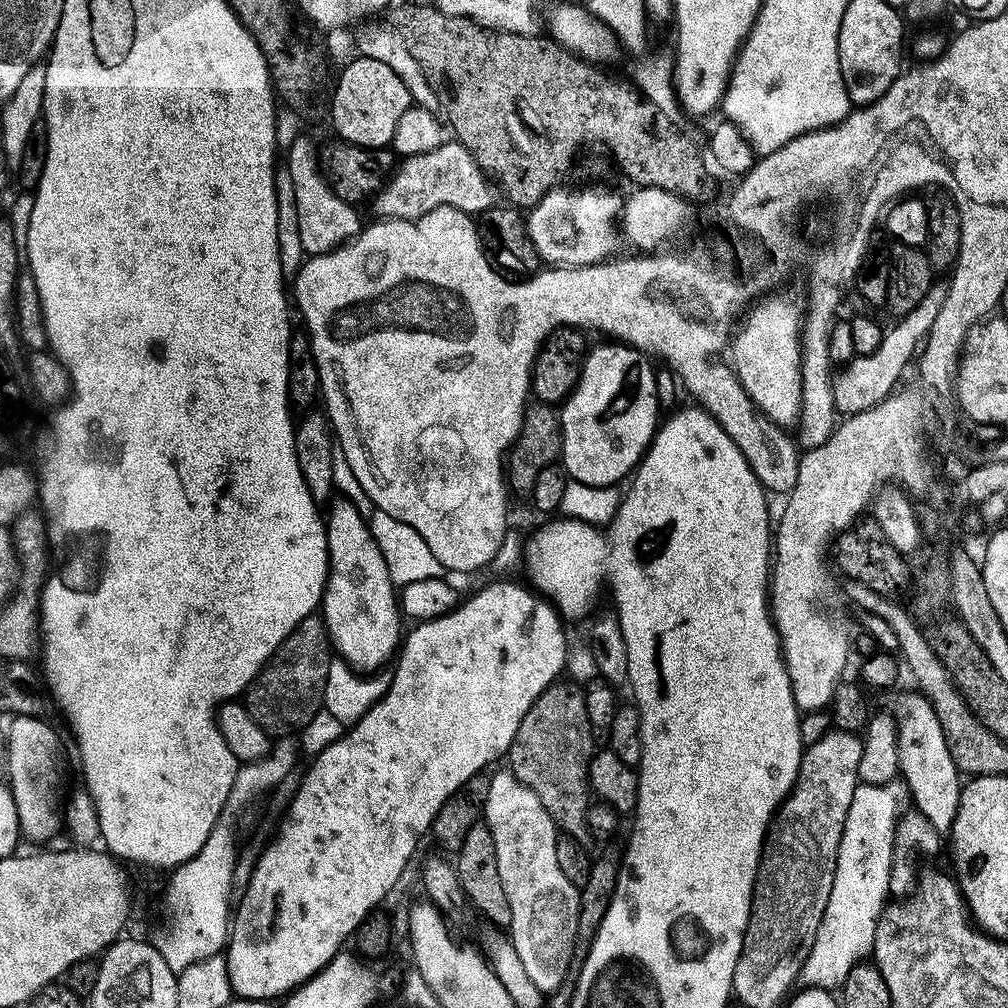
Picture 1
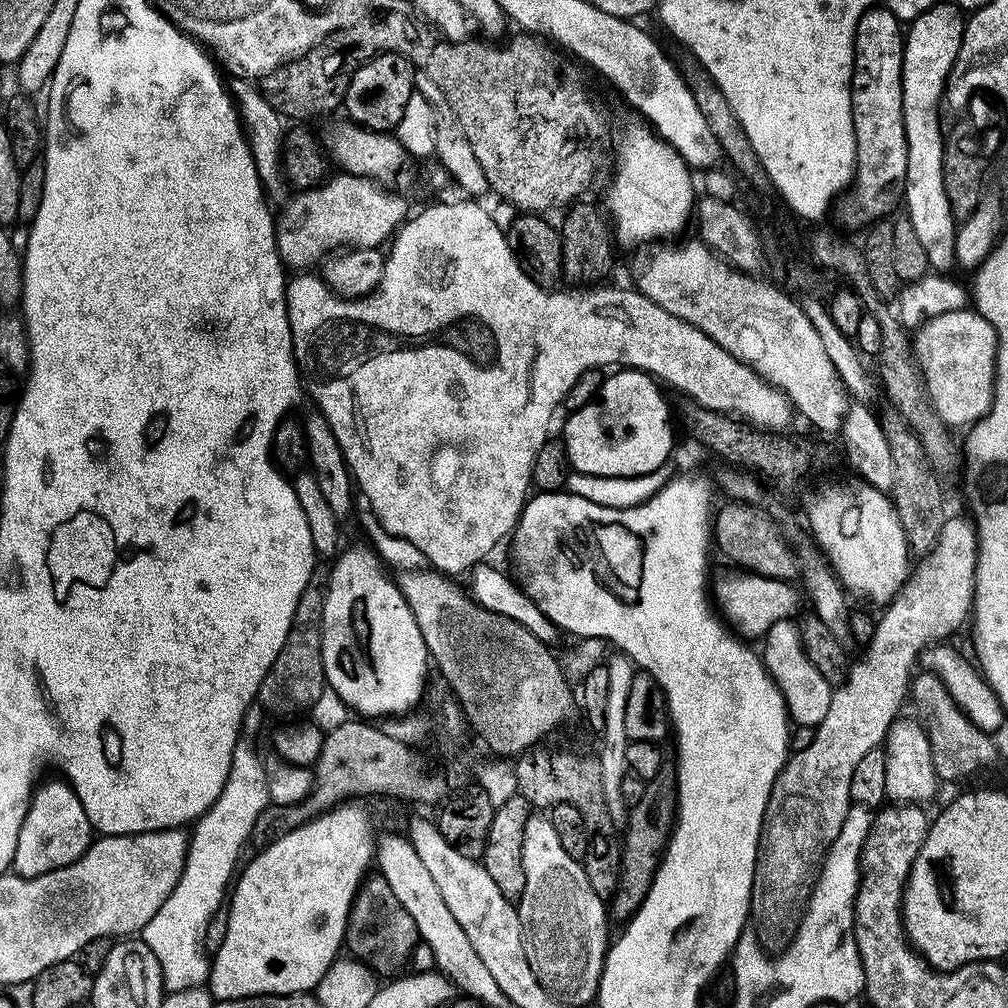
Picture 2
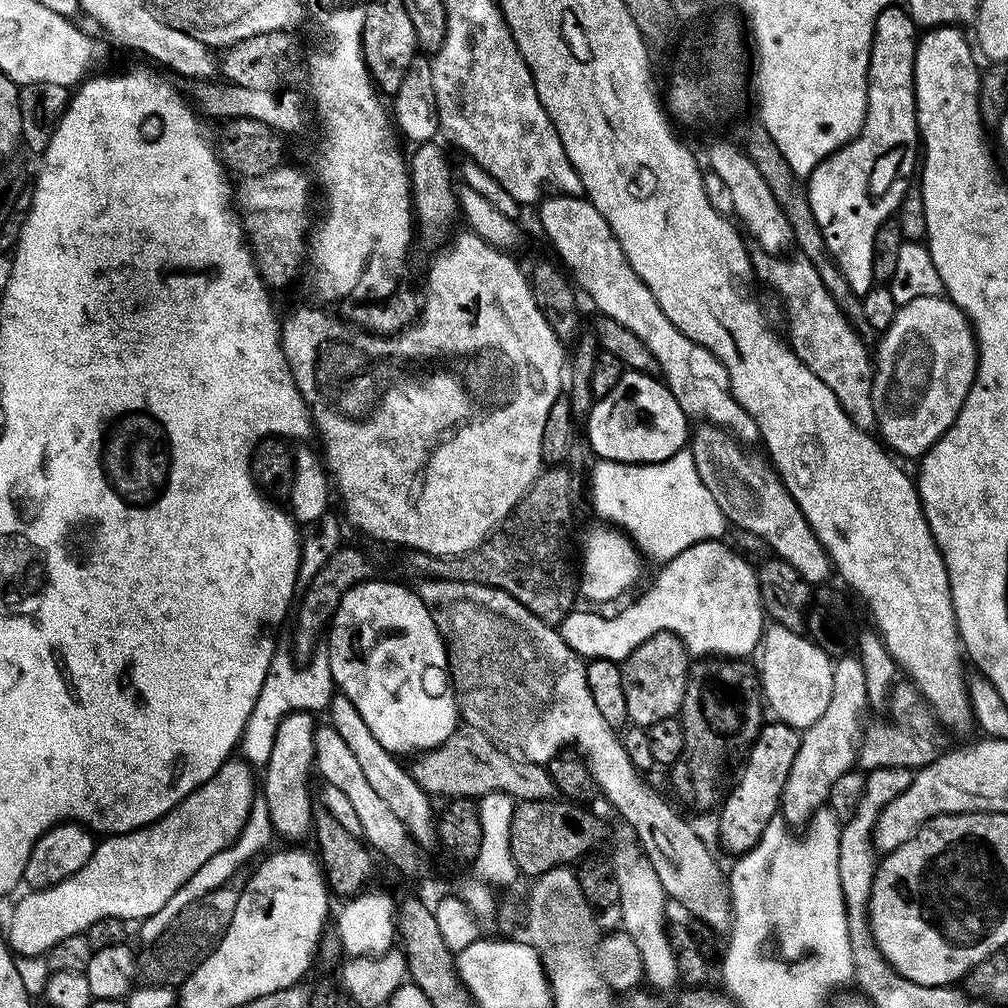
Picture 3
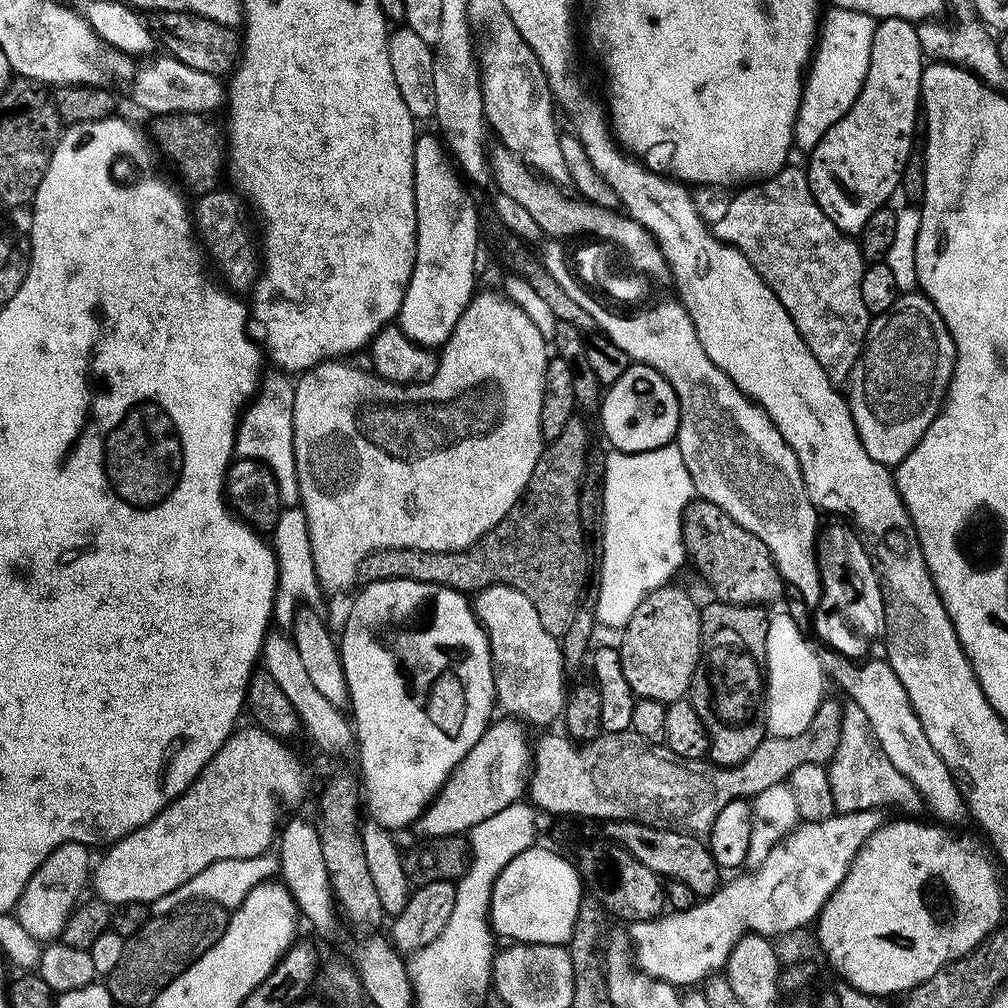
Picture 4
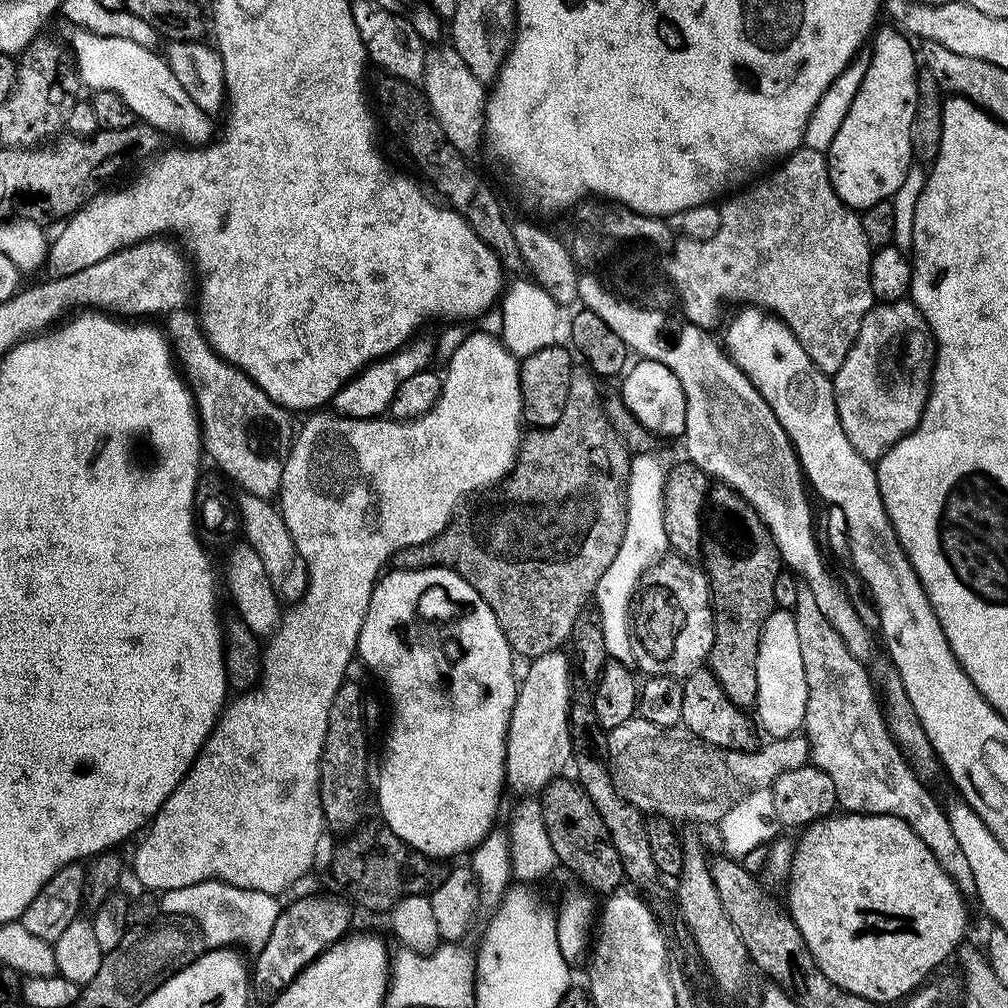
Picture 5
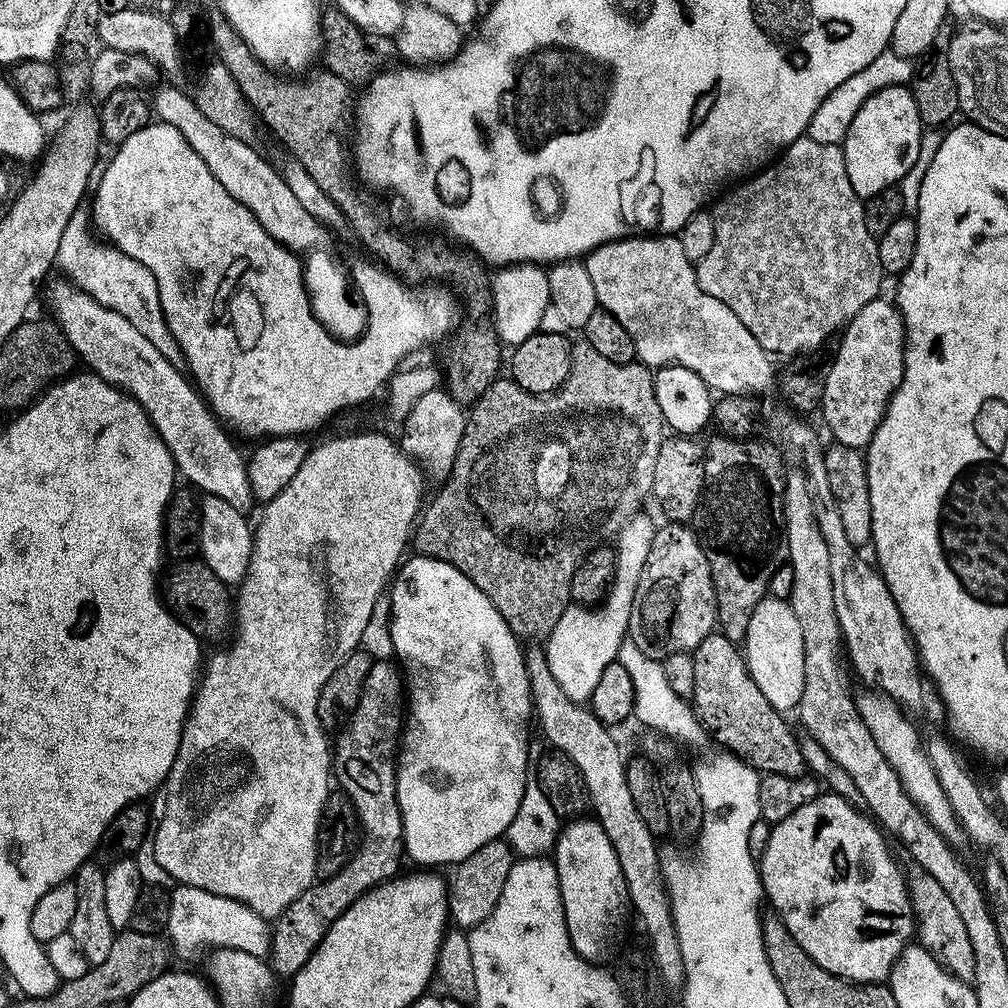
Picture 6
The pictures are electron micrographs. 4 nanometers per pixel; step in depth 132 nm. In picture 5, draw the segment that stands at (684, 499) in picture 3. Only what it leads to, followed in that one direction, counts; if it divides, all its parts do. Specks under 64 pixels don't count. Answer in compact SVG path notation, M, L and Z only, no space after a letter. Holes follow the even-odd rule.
M651 451L631 457L628 466L626 530L618 546L618 554L614 554L614 562L610 562L606 574L602 574L594 593L594 604L600 613L609 657L629 666L635 665L637 658L630 627L630 609L636 589L640 586L645 570L669 551L664 525L664 483L668 481L669 469L664 468L663 462L656 455L655 451Z

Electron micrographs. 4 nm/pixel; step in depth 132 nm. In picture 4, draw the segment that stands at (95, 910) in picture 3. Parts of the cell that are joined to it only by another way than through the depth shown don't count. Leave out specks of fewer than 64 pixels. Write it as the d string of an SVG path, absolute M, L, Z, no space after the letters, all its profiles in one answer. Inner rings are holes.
M255 726L242 728L233 731L228 741L218 750L218 754L214 754L212 761L201 770L199 778L177 800L167 804L146 826L142 826L138 830L134 830L130 835L122 837L121 840L116 841L115 844L105 851L108 853L101 858L100 865L98 863L95 865L90 877L91 890L93 888L96 891L93 893L103 900L105 904L109 906L119 906L121 904L151 905L152 901L162 898L166 894L178 890L178 886L190 882L190 878L194 878L194 874L202 874L202 870L206 870L206 866L210 866L214 862L237 860L238 858L254 858L255 856L263 855L264 852L269 851L273 847L274 841L278 836L278 825L281 823L280 807L283 804L296 804L307 794L308 772L304 769L303 762L298 757L292 756L291 750L284 745L287 743L281 737L272 736L269 732L264 732L261 728Z

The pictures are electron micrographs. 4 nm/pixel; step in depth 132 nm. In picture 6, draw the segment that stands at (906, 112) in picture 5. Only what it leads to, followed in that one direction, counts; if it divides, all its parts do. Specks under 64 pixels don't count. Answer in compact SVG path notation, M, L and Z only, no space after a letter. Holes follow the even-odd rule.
M895 84L866 98L866 102L862 102L862 110L854 114L854 122L850 122L850 130L842 145L846 174L850 178L850 186L854 186L854 194L867 198L899 185L918 160L920 136L925 129L920 122L911 87Z

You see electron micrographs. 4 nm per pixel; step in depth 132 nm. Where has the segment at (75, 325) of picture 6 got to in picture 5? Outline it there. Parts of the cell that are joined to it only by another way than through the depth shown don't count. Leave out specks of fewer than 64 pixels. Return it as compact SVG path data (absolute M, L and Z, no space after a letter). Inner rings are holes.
M241 495L240 524L244 527L243 539L262 558L266 574L270 574L270 586L274 586L277 596L284 602L298 602L308 592L308 567L296 553L294 538L286 530L286 522L280 517L279 507L272 500L263 500L257 496Z

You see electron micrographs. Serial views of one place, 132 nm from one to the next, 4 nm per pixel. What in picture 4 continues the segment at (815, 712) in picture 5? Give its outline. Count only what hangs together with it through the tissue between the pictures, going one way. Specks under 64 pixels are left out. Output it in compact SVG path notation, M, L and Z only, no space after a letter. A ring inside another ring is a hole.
M855 706L843 709L840 741L827 769L834 790L837 813L901 808L904 811L901 813L916 814L916 811L922 808L920 793L909 778L900 774L897 767L886 758L879 742L873 736L866 714Z

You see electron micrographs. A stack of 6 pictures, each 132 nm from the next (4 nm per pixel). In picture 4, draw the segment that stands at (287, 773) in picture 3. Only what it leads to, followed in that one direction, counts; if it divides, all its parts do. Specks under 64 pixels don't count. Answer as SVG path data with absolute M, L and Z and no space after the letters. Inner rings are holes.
M292 820L286 824L278 832L279 879L292 895L299 915L303 919L305 916L318 931L328 932L336 924L338 907L333 899L330 874L326 870L326 862L323 861L322 843L319 841L317 825L307 824L304 820Z

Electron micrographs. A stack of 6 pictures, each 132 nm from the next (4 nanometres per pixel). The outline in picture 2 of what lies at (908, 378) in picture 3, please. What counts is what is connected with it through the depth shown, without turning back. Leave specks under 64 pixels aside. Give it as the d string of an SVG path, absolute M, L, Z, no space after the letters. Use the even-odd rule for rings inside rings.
M965 307L930 317L915 329L911 347L929 402L942 422L952 430L964 430L986 415L992 405L992 391L996 388L996 331L985 316Z

